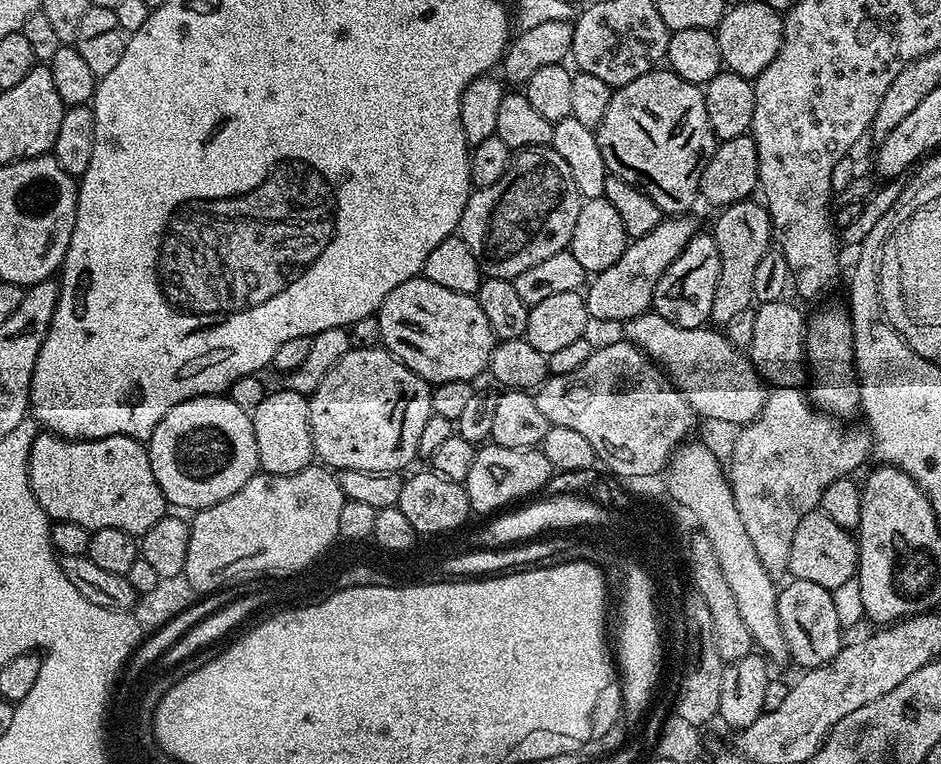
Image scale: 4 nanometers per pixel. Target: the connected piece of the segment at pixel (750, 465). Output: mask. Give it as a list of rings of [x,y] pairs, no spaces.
[[[772,388],[758,418],[737,431],[740,433],[732,444],[732,468],[727,469],[734,502],[738,506],[738,514],[742,514],[746,534],[750,534],[754,542],[754,550],[758,550],[758,558],[762,558],[762,566],[766,566],[774,578],[787,573],[794,530],[806,514],[819,509],[826,486],[851,477],[852,471],[862,467],[868,456],[870,460],[873,455],[872,434],[868,428],[859,428],[856,424],[844,428],[844,424],[843,419],[812,407],[809,397],[799,388]]]

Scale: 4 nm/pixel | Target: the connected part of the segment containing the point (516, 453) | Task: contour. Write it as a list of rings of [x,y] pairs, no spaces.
[[[488,442],[477,451],[474,466],[470,466],[470,474],[466,474],[462,483],[473,513],[496,514],[517,502],[535,497],[539,493],[536,491],[543,489],[553,475],[550,462],[546,462],[546,454],[539,447],[507,448]]]

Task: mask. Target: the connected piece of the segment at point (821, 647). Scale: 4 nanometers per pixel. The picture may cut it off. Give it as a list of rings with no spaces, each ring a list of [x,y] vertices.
[[[789,579],[789,584],[779,589],[776,597],[778,618],[782,634],[788,643],[788,655],[801,664],[801,669],[817,668],[830,662],[842,647],[842,629],[838,610],[834,610],[832,592],[815,582]]]

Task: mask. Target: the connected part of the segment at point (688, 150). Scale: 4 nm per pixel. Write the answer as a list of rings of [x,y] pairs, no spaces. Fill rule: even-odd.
[[[660,71],[646,72],[629,84],[617,87],[602,122],[594,131],[598,150],[602,150],[602,158],[606,158],[611,175],[641,188],[660,207],[661,213],[684,214],[700,196],[704,163],[714,154],[718,141],[706,114],[703,87],[686,82],[677,72]]]

